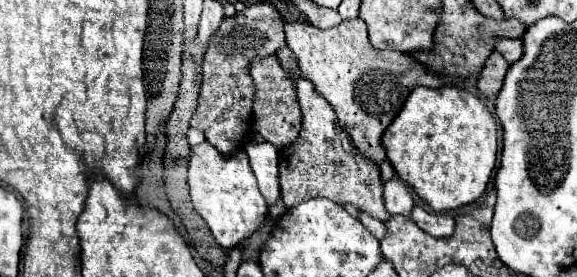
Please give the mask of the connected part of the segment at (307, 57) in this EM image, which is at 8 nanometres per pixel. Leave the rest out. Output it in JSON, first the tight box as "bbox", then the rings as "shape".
{"bbox":[285,18,463,164],"shape":[[[361,18],[345,20],[335,28],[321,30],[307,22],[285,24],[287,46],[297,54],[299,70],[315,84],[315,90],[333,106],[339,124],[349,132],[353,146],[373,164],[385,160],[381,134],[401,110],[405,98],[415,86],[439,88],[463,82],[461,78],[437,76],[423,64],[397,50],[375,50],[367,38],[367,26]]]}

